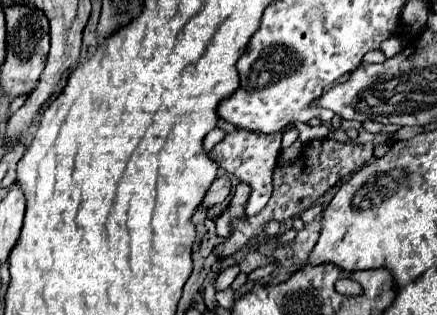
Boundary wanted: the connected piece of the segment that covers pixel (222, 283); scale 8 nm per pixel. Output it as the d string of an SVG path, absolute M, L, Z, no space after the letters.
M238 263L228 265L228 267L218 275L218 279L216 279L216 289L226 289L226 287L230 287L230 283L236 279L238 273L240 273Z

